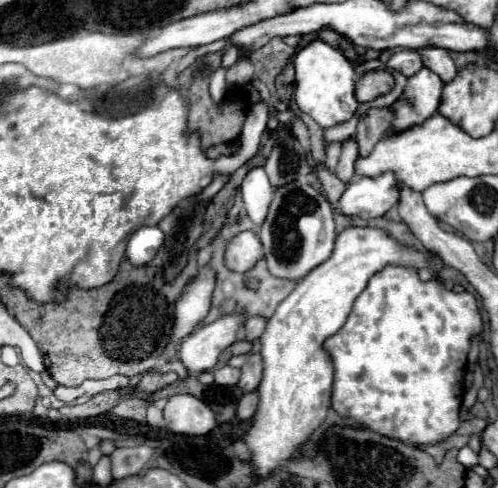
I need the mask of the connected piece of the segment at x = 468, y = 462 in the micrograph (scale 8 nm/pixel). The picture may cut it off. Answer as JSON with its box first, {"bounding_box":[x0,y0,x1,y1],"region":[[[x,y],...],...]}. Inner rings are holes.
{"bounding_box":[457,447,479,469],"region":[[[463,447],[463,449],[459,451],[457,461],[459,461],[461,465],[465,465],[467,469],[471,469],[473,465],[477,465],[477,463],[479,463],[479,461],[477,461],[477,453],[475,453],[475,451],[471,451],[469,447]]]}

